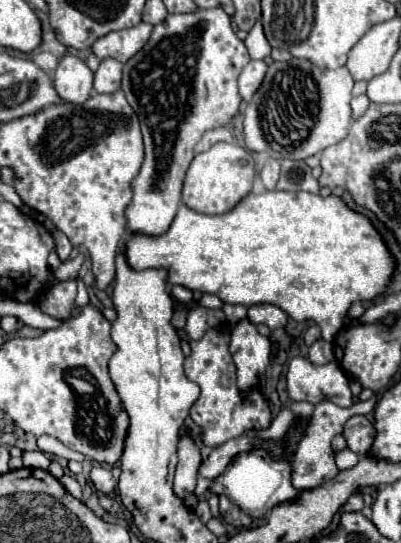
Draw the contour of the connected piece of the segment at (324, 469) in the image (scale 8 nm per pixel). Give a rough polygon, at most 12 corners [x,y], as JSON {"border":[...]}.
{"border":[[375,398],[341,408],[315,406],[293,456],[293,486],[315,488],[337,476],[331,440]]}

